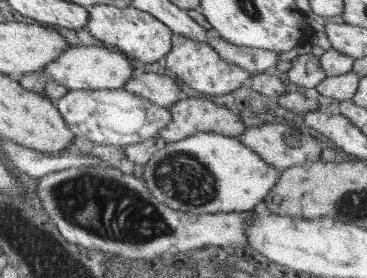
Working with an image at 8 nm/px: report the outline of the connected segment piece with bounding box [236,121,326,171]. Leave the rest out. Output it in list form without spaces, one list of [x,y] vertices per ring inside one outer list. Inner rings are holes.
[[[285,121],[278,124],[265,122],[262,125],[245,127],[245,131],[240,134],[240,137],[236,138],[279,171],[286,170],[294,165],[325,159],[326,151],[320,147],[320,144],[314,138],[302,136]]]

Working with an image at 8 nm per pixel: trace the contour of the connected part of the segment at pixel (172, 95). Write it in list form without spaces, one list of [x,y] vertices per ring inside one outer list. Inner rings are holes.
[[[152,72],[144,73],[140,77],[133,76],[125,84],[124,89],[166,108],[180,100],[181,92],[172,78]]]

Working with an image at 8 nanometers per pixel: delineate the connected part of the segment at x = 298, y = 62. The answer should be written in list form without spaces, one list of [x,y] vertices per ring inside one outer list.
[[[313,53],[302,54],[291,63],[292,66],[287,71],[288,81],[294,83],[301,91],[318,86],[327,77],[321,68],[319,57]]]

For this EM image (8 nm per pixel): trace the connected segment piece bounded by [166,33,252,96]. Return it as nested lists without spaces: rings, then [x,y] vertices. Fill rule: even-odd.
[[[178,33],[171,36],[171,51],[166,56],[166,67],[190,88],[214,96],[227,95],[242,87],[252,77],[244,68],[220,58],[218,52],[208,43],[198,42]]]

